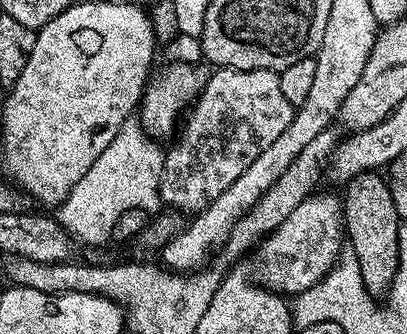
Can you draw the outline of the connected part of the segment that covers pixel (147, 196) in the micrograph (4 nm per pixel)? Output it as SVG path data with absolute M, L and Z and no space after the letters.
M129 118L122 122L110 146L98 154L94 166L74 182L64 201L55 209L56 221L71 234L73 241L109 243L114 222L118 222L118 217L126 214L126 210L146 210L152 214L161 207L160 179L164 153L165 149L144 131L139 119Z

